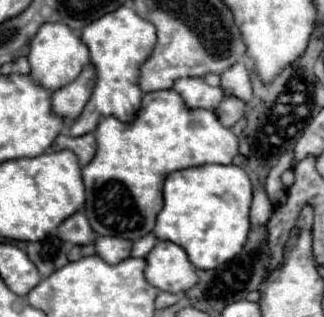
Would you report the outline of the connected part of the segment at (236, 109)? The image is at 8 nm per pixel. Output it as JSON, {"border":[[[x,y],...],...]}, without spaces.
{"border":[[[226,95],[222,99],[222,105],[218,105],[218,109],[216,109],[216,115],[224,127],[232,127],[234,123],[238,123],[242,119],[244,109],[246,109],[244,101],[238,101],[238,97]]]}

